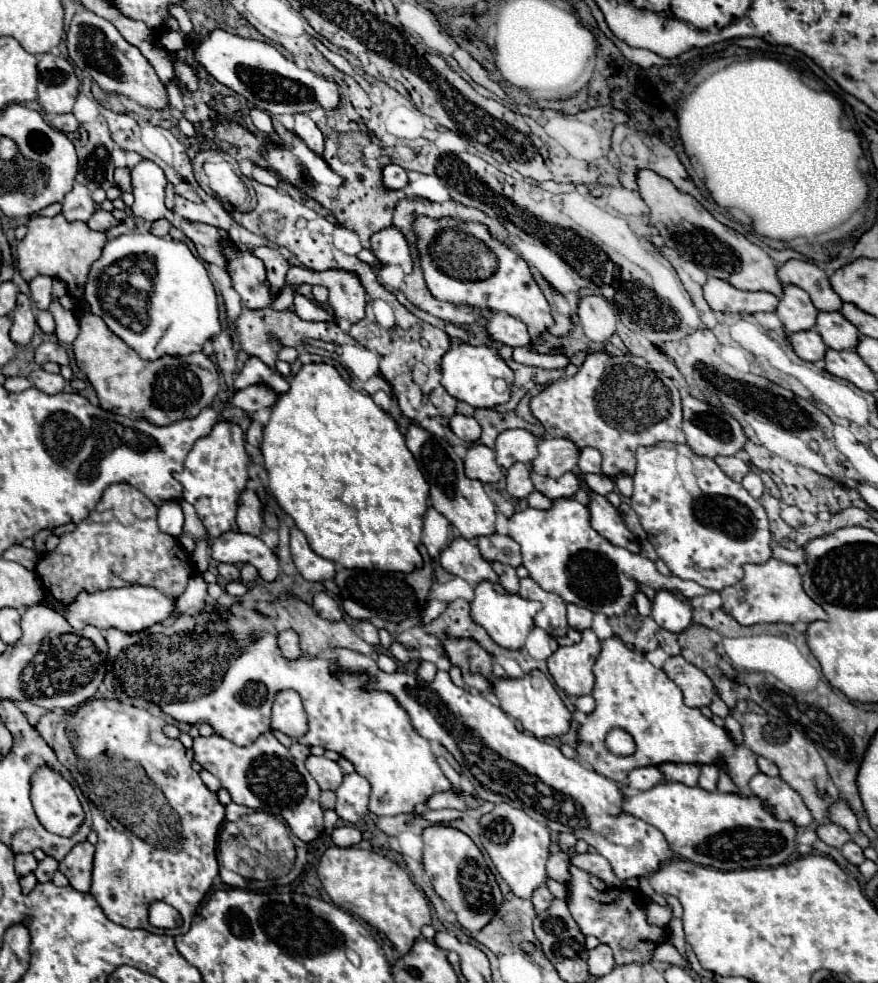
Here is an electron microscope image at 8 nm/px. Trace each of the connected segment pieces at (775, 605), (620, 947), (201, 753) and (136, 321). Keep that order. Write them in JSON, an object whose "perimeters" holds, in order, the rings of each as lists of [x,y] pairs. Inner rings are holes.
{"perimeters":[[[[769,559],[763,565],[743,565],[745,577],[731,587],[725,587],[721,593],[721,609],[731,615],[739,625],[757,625],[757,623],[811,623],[817,619],[827,619],[827,613],[815,603],[809,601],[801,589],[801,575],[793,565],[787,565],[777,559]]],[[[569,865],[571,879],[567,881],[569,889],[569,911],[579,925],[583,935],[593,935],[599,939],[599,943],[609,945],[613,949],[615,965],[645,965],[653,961],[653,951],[669,939],[669,931],[657,925],[651,925],[647,921],[647,903],[641,899],[637,889],[629,887],[615,887],[615,889],[605,889],[597,891],[591,885],[591,875],[575,865]]],[[[271,733],[261,735],[249,747],[237,747],[221,735],[197,737],[193,741],[193,751],[195,761],[221,781],[221,787],[229,791],[233,803],[281,817],[293,835],[305,843],[319,837],[323,829],[323,809],[319,807],[321,789],[313,781],[305,763],[291,757],[289,749]]],[[[125,233],[119,235],[103,247],[103,255],[91,265],[87,283],[85,283],[85,301],[89,303],[91,313],[99,315],[109,331],[121,337],[141,359],[153,361],[163,355],[191,355],[201,351],[203,343],[221,333],[217,295],[213,283],[209,281],[207,269],[197,259],[191,249],[171,237],[155,237],[151,233]]]]}

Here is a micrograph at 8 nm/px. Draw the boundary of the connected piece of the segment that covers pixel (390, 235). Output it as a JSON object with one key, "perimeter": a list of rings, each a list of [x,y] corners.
{"perimeter":[[[395,227],[375,233],[371,237],[371,251],[383,265],[399,265],[403,269],[403,273],[409,273],[413,269],[409,245]]]}

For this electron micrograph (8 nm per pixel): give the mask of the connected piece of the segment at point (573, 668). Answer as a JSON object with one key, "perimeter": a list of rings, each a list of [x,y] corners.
{"perimeter":[[[591,629],[581,631],[581,641],[571,647],[559,647],[549,659],[549,673],[567,695],[581,697],[593,691],[593,663],[601,653],[601,641]]]}

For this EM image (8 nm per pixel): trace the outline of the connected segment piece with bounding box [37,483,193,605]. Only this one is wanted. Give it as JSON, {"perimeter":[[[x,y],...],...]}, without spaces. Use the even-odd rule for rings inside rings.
{"perimeter":[[[117,483],[107,487],[101,501],[89,513],[89,517],[81,521],[73,533],[61,535],[57,549],[47,557],[43,557],[41,561],[45,563],[37,565],[37,575],[41,577],[47,595],[63,605],[75,601],[75,597],[83,589],[87,593],[95,593],[95,591],[105,591],[111,587],[125,587],[125,585],[149,585],[161,589],[163,593],[169,593],[169,597],[179,597],[185,591],[187,581],[193,573],[191,559],[179,547],[179,541],[159,531],[157,507],[139,489],[135,489],[129,483]]]}

